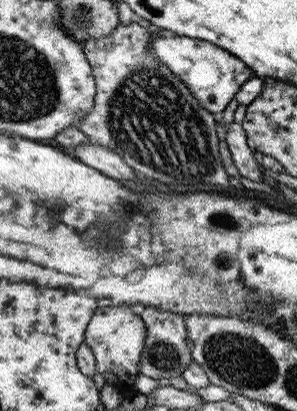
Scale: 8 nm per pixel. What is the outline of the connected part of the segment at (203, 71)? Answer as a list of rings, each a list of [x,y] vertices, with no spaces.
[[[174,36],[154,37],[149,44],[149,51],[154,58],[164,65],[190,90],[196,101],[215,116],[234,98],[238,88],[250,77],[252,71],[234,55],[212,45],[208,41],[194,40],[190,37]]]

